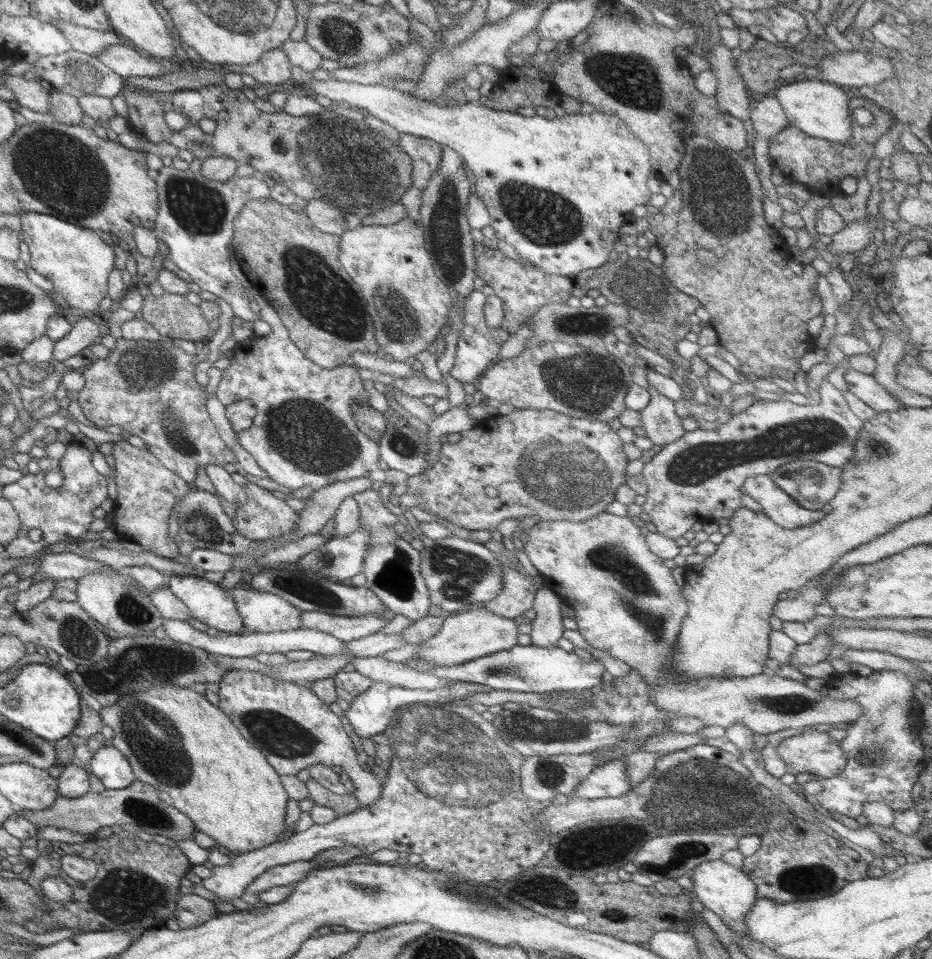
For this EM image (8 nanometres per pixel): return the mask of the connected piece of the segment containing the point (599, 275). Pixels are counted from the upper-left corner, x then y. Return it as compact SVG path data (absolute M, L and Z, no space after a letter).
M620 259L607 261L606 264L599 266L596 270L588 269L586 274L578 273L574 277L576 286L582 288L582 282L586 282L586 288L595 289L600 295L606 297L609 303L626 306L629 312L629 323L625 324L626 330L631 332L636 342L656 354L661 354L670 361L674 371L670 372L670 378L673 378L684 392L685 399L694 398L692 391L686 384L686 379L690 374L691 359L687 355L684 358L676 351L676 342L685 340L684 336L693 329L688 316L701 307L700 302L682 292L679 292L668 281L660 265L655 265L649 260L628 259L622 263Z

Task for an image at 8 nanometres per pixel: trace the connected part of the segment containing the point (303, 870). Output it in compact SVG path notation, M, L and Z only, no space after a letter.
M296 861L266 869L254 882L250 883L241 898L251 906L257 907L261 905L258 899L261 892L272 887L300 882L311 870L313 870L313 864L310 861Z

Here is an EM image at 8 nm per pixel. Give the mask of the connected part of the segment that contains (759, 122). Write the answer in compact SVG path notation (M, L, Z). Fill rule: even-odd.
M772 93L755 98L749 115L750 127L770 144L771 140L789 124L782 105Z

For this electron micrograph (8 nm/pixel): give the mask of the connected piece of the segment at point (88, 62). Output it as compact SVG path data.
M71 49L62 54L40 57L34 68L36 79L49 93L54 91L68 92L68 86L72 86L74 91L84 95L94 95L106 98L114 98L124 87L124 81L119 74L116 74L110 67L100 62L96 57Z

